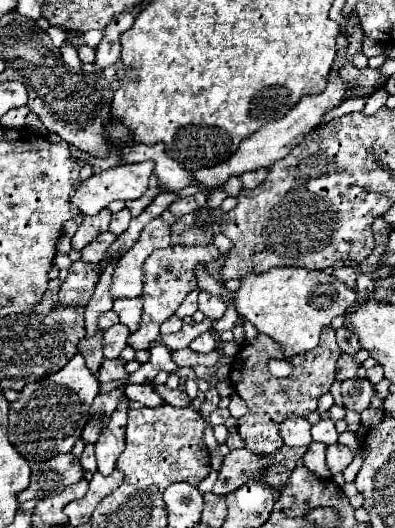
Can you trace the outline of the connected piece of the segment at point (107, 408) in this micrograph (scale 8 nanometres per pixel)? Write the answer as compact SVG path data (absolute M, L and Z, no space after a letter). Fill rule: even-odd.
M120 386L108 394L98 394L90 406L90 418L88 418L88 424L82 432L82 440L84 444L96 444L100 432L108 426L110 422L110 414L118 408L120 400L124 398L124 388L126 386Z

